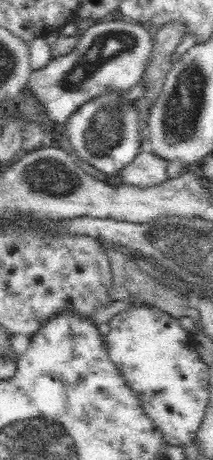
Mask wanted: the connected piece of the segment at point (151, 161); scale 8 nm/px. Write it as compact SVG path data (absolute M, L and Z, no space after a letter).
M144 149L127 166L114 174L122 185L150 187L166 180L166 164Z

